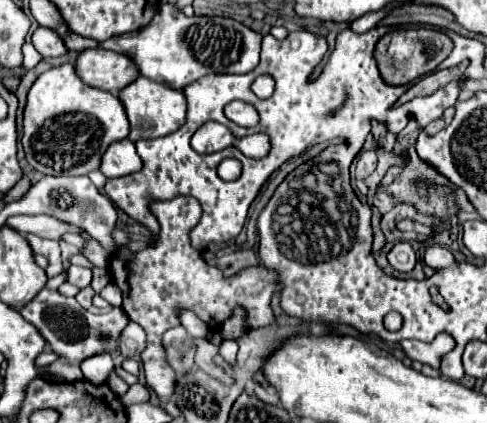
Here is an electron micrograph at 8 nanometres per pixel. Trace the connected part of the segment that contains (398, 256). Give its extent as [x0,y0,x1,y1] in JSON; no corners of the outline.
[389,243,416,273]

